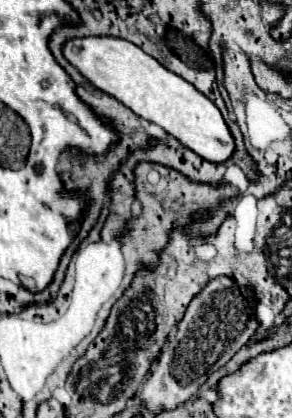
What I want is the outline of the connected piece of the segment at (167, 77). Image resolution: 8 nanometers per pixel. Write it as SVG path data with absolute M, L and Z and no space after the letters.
M74 38L64 46L64 56L74 64L98 90L114 96L128 106L136 116L158 124L170 136L180 140L208 162L220 164L234 154L234 136L224 122L218 106L196 90L178 74L166 70L158 60L142 48L122 38Z

